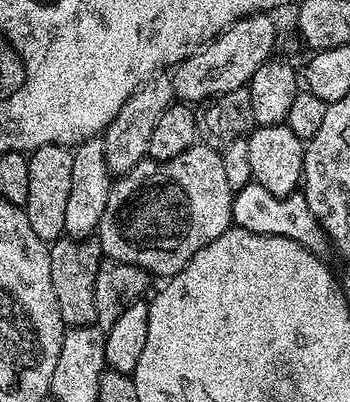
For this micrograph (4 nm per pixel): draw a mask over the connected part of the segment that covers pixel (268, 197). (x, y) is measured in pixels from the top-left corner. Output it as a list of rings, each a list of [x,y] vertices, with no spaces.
[[[250,183],[247,187],[236,190],[233,195],[233,225],[252,233],[295,239],[295,243],[307,247],[318,255],[325,255],[325,252],[330,252],[331,249],[329,236],[325,234],[323,227],[315,219],[311,207],[307,207],[307,199],[301,191],[280,197],[271,195],[267,187],[256,183]]]

